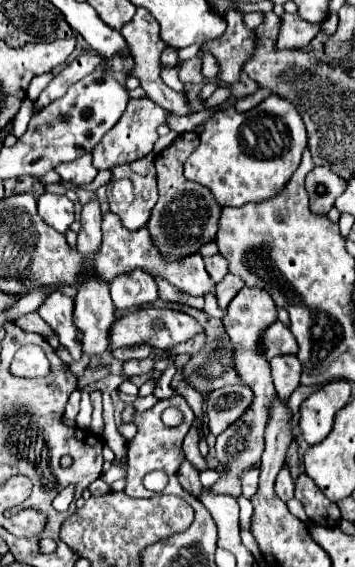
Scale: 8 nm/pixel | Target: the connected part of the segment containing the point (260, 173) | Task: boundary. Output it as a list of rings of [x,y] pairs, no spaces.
[[[269,95],[245,113],[233,107],[213,111],[211,117],[203,121],[199,139],[199,147],[185,161],[185,175],[189,181],[207,187],[221,207],[239,207],[277,195],[299,167],[303,149],[307,147],[303,119],[295,105],[279,95]]]

